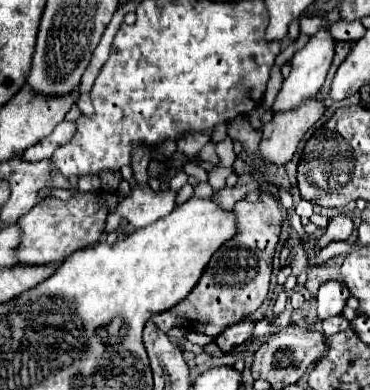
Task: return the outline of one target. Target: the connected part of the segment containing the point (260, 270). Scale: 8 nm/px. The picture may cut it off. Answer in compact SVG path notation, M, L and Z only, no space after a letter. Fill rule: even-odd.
M262 193L256 203L248 203L244 199L238 201L234 205L234 215L236 215L236 235L212 255L200 281L188 293L188 297L178 305L174 305L172 309L152 317L152 321L162 331L168 331L176 325L184 327L186 331L200 331L216 337L230 323L242 321L262 305L266 289L270 285L272 255L282 227L280 207L274 195Z

